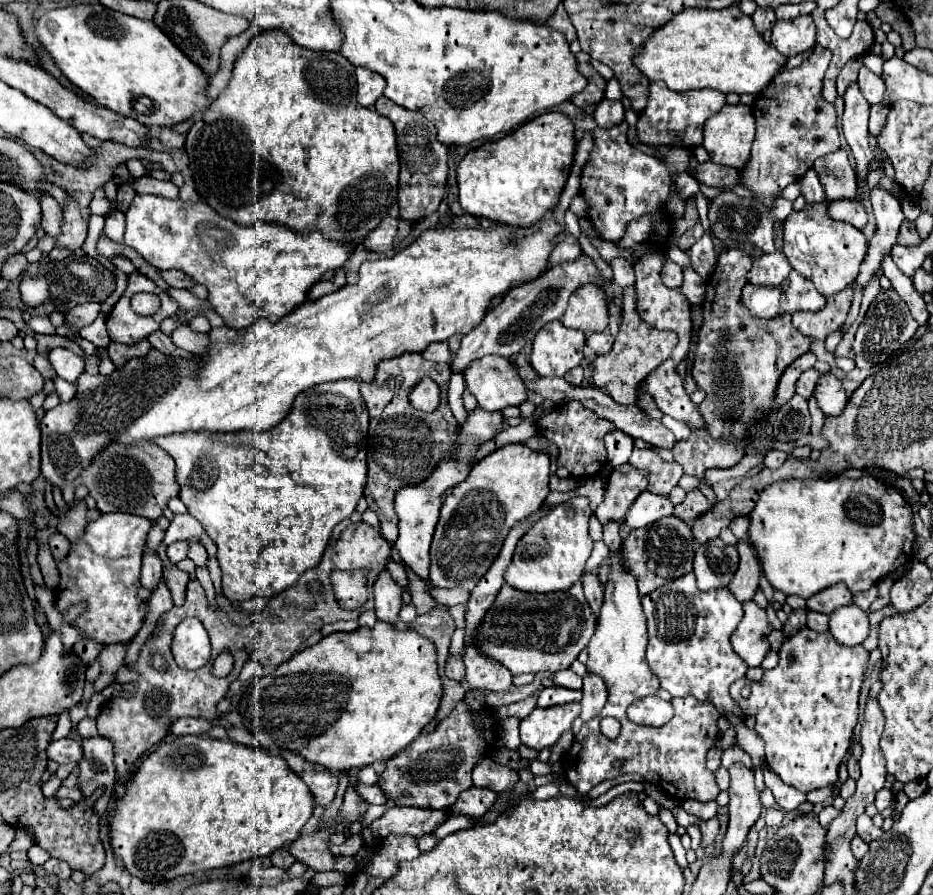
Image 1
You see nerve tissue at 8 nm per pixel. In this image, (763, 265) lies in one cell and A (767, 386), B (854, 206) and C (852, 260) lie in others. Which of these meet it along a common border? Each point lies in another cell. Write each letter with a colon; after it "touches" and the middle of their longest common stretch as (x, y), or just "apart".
A: touches (748, 271)
B: apart
C: touches (787, 259)

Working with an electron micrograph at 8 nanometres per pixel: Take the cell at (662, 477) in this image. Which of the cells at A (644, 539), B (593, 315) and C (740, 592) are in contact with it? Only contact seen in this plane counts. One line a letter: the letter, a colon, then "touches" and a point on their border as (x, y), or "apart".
A: apart
B: apart
C: apart

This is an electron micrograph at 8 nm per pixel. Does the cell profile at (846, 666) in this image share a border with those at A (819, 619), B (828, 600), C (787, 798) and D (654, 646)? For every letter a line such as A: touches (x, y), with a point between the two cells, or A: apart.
A: touches (815, 630)
B: apart
C: touches (791, 786)
D: touches (733, 698)

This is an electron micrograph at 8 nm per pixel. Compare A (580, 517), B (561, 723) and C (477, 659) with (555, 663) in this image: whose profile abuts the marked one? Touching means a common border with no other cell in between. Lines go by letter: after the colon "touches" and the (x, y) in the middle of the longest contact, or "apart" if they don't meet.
A: touches (539, 593)
B: apart
C: touches (480, 649)

